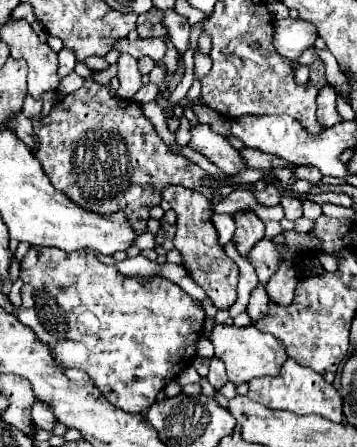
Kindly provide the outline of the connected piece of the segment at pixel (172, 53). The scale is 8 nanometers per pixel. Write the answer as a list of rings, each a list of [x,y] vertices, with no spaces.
[[[168,42],[168,50],[166,50],[164,58],[162,58],[160,62],[156,62],[156,64],[164,64],[164,66],[166,66],[166,80],[170,80],[170,74],[176,70],[176,62],[178,62],[178,58],[180,58],[178,50]]]

